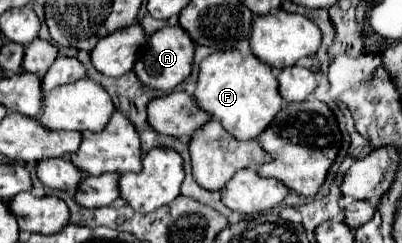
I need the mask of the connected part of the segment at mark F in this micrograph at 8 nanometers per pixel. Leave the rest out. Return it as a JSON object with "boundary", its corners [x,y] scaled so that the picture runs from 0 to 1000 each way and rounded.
{"boundary":[[[542,206],[498,255],[493,337],[483,370],[488,436],[537,486],[567,551],[592,576],[632,576],[677,502],[701,444],[692,387],[692,329],[677,280],[632,239],[632,222],[597,222],[592,206]]]}

